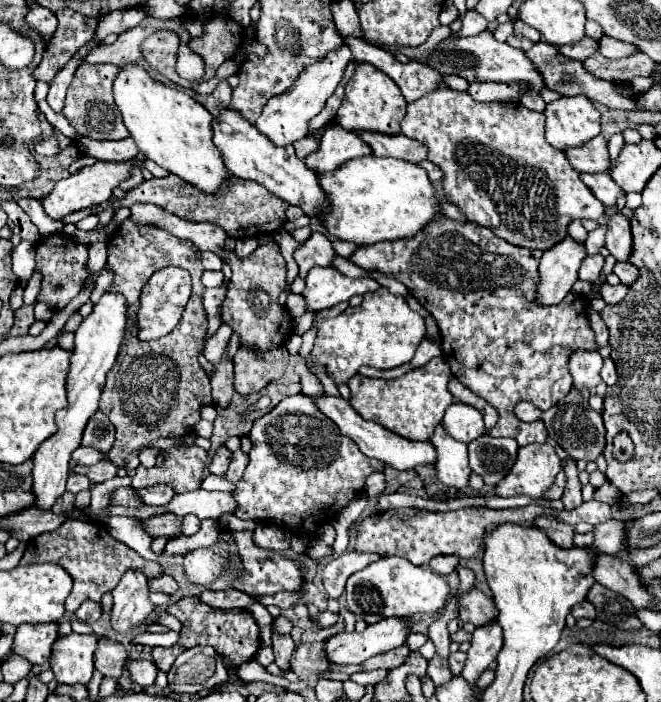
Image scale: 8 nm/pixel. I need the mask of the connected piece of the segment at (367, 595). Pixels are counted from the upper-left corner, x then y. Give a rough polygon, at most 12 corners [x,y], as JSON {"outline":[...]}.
{"outline":[[380,558],[346,584],[366,624],[438,612],[444,576]]}

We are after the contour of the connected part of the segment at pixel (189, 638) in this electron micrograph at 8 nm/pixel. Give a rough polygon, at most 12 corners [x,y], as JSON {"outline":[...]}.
{"outline":[[184,596],[166,612],[182,622],[178,650],[220,648],[250,662],[260,628],[244,608],[218,610]]}

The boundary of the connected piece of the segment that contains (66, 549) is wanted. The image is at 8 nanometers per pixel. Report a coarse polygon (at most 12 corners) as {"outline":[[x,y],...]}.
{"outline":[[66,520],[28,542],[20,564],[60,564],[74,582],[64,604],[100,602],[128,568],[162,574],[108,534]]}

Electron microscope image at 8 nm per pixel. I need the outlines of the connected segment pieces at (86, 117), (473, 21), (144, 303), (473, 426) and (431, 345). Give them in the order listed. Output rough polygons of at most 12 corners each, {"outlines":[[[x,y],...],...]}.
{"outlines":[[[82,64],[62,114],[94,140],[128,138],[112,64]],[[475,9],[468,10],[463,23],[469,27],[453,36],[473,36],[487,29],[488,21]],[[154,272],[142,288],[138,340],[172,332],[192,294],[188,272]],[[452,402],[444,428],[460,442],[484,434],[482,412]],[[424,338],[410,360],[410,368],[442,356],[440,344]]]}

